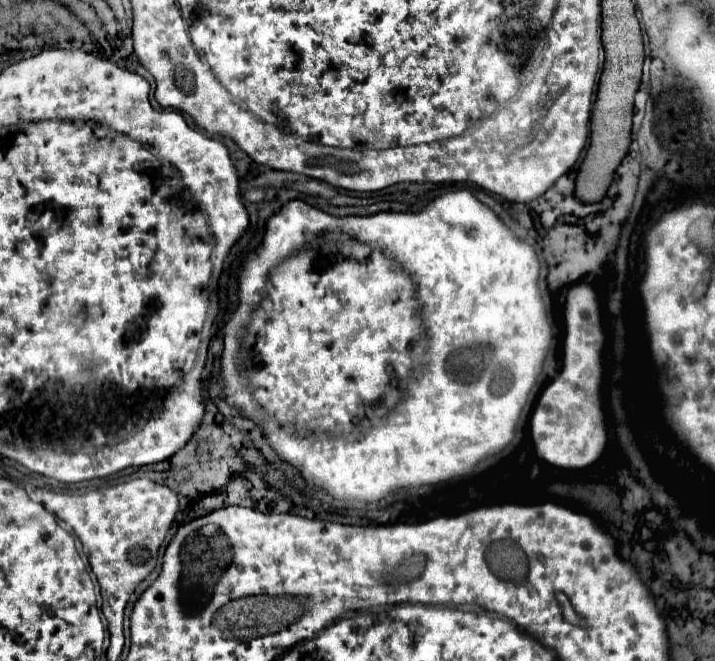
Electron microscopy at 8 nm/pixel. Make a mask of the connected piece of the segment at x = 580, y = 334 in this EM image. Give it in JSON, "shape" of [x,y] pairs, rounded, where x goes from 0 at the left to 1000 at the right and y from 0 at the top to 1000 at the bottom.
{"shape":[[[806,430],[794,442],[792,454],[792,514],[789,514],[789,557],[783,569],[764,584],[764,590],[755,596],[752,611],[747,617],[747,626],[741,632],[741,654],[750,675],[750,687],[758,696],[766,696],[766,702],[780,708],[820,708],[828,699],[836,696],[848,675],[848,644],[845,644],[845,626],[839,614],[839,575],[842,575],[842,533],[845,505],[839,490],[839,469],[836,469],[836,448],[822,430]]]}

